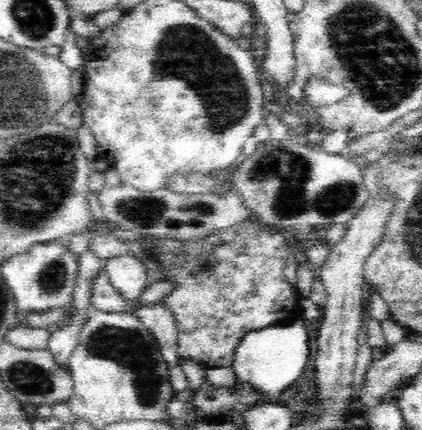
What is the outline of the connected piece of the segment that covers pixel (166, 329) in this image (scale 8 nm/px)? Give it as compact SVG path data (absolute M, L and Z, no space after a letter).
M166 303L146 305L134 310L140 322L154 336L160 353L171 367L179 364L176 315Z

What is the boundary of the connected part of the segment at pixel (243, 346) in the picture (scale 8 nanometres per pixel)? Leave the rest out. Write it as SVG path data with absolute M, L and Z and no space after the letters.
M298 317L248 332L234 352L232 368L237 380L268 396L286 392L306 372L306 363L310 359L310 332L306 326L306 320Z

